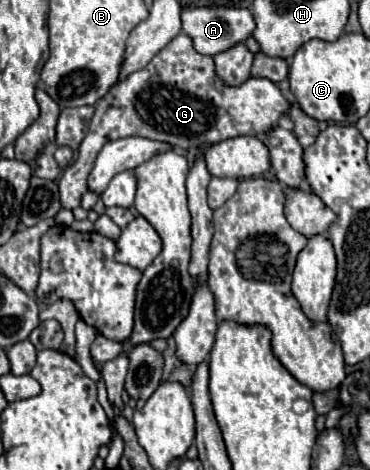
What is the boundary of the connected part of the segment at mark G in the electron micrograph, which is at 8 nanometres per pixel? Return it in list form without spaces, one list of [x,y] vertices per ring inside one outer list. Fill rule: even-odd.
[[[179,33],[171,43],[167,43],[151,59],[151,63],[145,69],[129,75],[125,81],[115,85],[97,103],[95,117],[91,121],[89,133],[87,133],[87,137],[83,139],[83,143],[79,147],[79,159],[73,165],[69,165],[63,171],[61,179],[59,179],[61,207],[69,209],[69,211],[79,207],[83,193],[87,193],[87,175],[91,173],[91,167],[95,163],[95,157],[97,157],[99,149],[107,141],[115,141],[115,139],[121,139],[121,137],[137,135],[137,137],[147,137],[147,139],[153,139],[153,141],[169,143],[169,145],[181,147],[181,149],[197,149],[197,147],[219,143],[223,139],[239,137],[239,135],[263,137],[277,125],[279,115],[283,115],[287,109],[289,109],[289,101],[281,95],[279,87],[273,81],[265,79],[265,77],[249,77],[241,85],[225,85],[215,73],[213,57],[197,53],[195,47],[191,45],[191,37],[187,37],[185,33]]]

